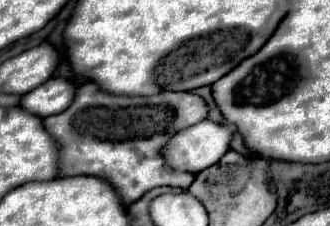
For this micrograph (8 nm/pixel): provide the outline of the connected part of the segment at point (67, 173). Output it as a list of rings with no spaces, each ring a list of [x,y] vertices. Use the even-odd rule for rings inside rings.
[[[89,81],[77,87],[77,97],[67,111],[45,117],[43,123],[61,145],[59,177],[105,177],[117,189],[121,201],[131,205],[153,187],[171,185],[187,189],[193,183],[193,173],[165,167],[161,151],[175,133],[207,119],[207,115],[207,103],[195,93],[165,91],[151,97],[111,95]]]

